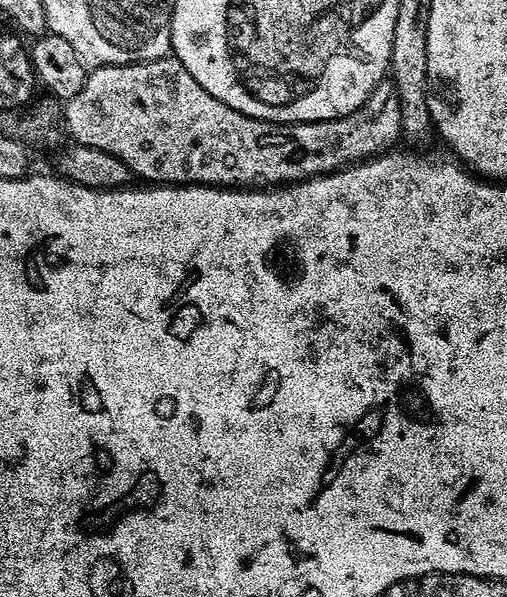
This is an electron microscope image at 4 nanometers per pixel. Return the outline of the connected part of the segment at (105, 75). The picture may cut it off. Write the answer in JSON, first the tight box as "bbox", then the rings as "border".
{"bbox":[63,55,403,187],"border":[[[173,55],[159,57],[155,61],[140,61],[138,65],[103,65],[100,69],[92,69],[88,72],[87,81],[66,102],[63,110],[63,120],[66,132],[72,142],[89,147],[97,147],[101,151],[109,151],[117,159],[124,161],[136,178],[144,177],[147,183],[166,183],[168,185],[210,185],[212,187],[283,187],[288,183],[307,181],[310,177],[321,177],[329,173],[338,173],[340,169],[348,165],[358,165],[360,161],[369,161],[372,157],[378,157],[392,148],[395,140],[400,140],[403,128],[401,127],[401,103],[397,99],[395,84],[389,79],[380,81],[377,88],[371,92],[369,99],[361,103],[357,111],[353,111],[344,117],[329,119],[328,121],[296,121],[294,123],[276,123],[274,121],[259,121],[255,117],[246,117],[241,111],[221,103]]]}

